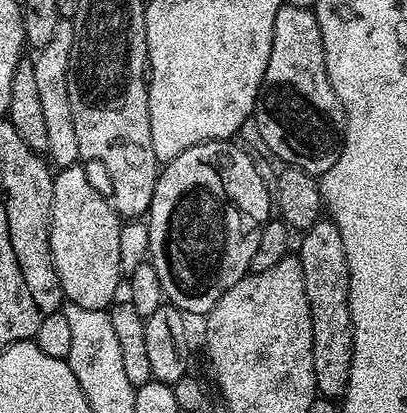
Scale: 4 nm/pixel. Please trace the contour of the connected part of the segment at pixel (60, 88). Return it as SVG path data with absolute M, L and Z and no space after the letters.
M61 20L55 25L51 40L38 49L35 54L37 58L32 59L35 85L39 91L43 121L47 127L47 158L57 168L76 166L81 158L79 140L75 136L75 120L71 112L71 96L67 96L67 72L74 41L72 21Z

